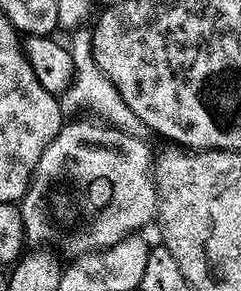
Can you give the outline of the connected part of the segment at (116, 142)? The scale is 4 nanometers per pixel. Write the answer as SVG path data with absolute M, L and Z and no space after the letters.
M76 118L71 122L65 123L60 129L60 133L46 146L42 158L38 158L38 166L32 175L32 181L28 183L28 189L23 200L19 201L18 207L23 215L24 230L27 239L32 242L52 242L57 240L66 251L72 252L73 257L83 256L85 252L93 252L102 248L107 248L114 242L121 240L126 235L131 235L143 224L153 223L156 210L156 182L154 179L154 156L148 153L148 144L138 138L132 138L120 130L109 128L107 124L93 122L88 118Z

